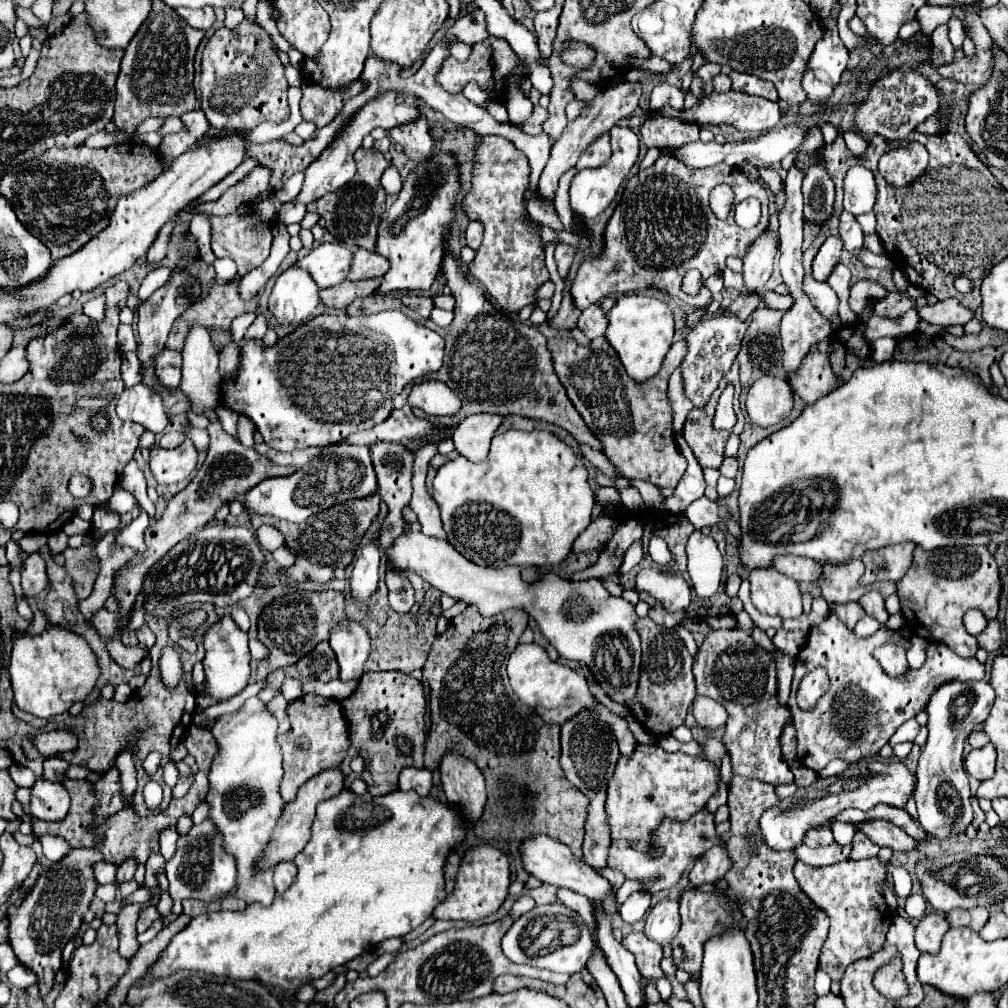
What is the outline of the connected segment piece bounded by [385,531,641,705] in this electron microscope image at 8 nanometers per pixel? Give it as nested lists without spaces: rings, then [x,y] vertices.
[[[407,531],[399,535],[385,551],[385,559],[397,571],[411,571],[423,581],[429,581],[441,593],[477,605],[481,615],[491,617],[499,611],[521,607],[539,625],[549,643],[563,659],[585,663],[595,675],[601,689],[617,703],[635,697],[641,665],[639,633],[635,629],[637,613],[623,597],[613,597],[599,579],[565,581],[553,573],[543,575],[539,583],[527,585],[521,579],[519,567],[485,569],[467,561],[461,553],[451,549],[443,539],[427,537],[421,531]]]

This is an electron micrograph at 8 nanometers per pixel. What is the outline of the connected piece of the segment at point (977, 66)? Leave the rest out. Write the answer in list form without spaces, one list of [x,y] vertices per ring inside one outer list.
[[[959,9],[959,17],[969,25],[969,35],[975,41],[975,55],[973,57],[961,57],[959,61],[941,65],[937,69],[937,73],[945,79],[957,81],[957,83],[971,83],[975,87],[985,85],[991,79],[991,61],[993,61],[993,53],[991,53],[991,39],[987,35],[987,31],[983,29],[983,23],[979,21],[979,15],[975,15],[971,11],[971,15],[963,13]]]

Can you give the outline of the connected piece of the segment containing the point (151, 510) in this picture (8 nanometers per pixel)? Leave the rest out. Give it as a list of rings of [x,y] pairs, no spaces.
[[[132,459],[123,470],[122,484],[126,490],[135,495],[138,503],[149,515],[149,519],[153,520],[156,513],[155,505],[148,498],[144,475],[134,459]]]

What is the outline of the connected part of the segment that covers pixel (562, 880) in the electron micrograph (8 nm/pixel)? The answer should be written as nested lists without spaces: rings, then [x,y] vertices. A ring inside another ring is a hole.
[[[535,835],[535,837],[525,837],[525,841],[521,841],[519,845],[519,855],[523,861],[523,869],[537,877],[541,883],[549,883],[555,887],[567,887],[573,889],[585,897],[589,897],[595,903],[601,903],[603,897],[611,891],[611,885],[607,879],[603,879],[593,867],[589,867],[583,859],[577,859],[571,849],[567,849],[567,845],[553,841],[547,835]]]

